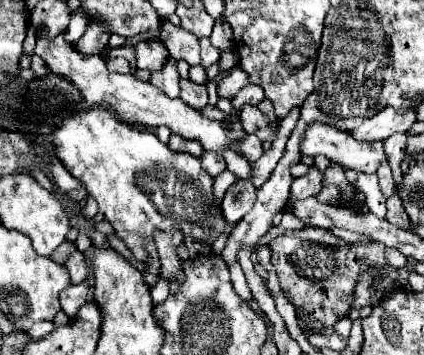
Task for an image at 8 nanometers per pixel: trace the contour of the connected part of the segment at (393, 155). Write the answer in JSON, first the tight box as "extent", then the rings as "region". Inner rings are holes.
{"extent":[382,133,407,186],"region":[[[396,133],[382,141],[387,155],[387,160],[390,165],[396,186],[401,185],[403,173],[400,168],[401,162],[404,159],[407,137],[403,133]]]}

